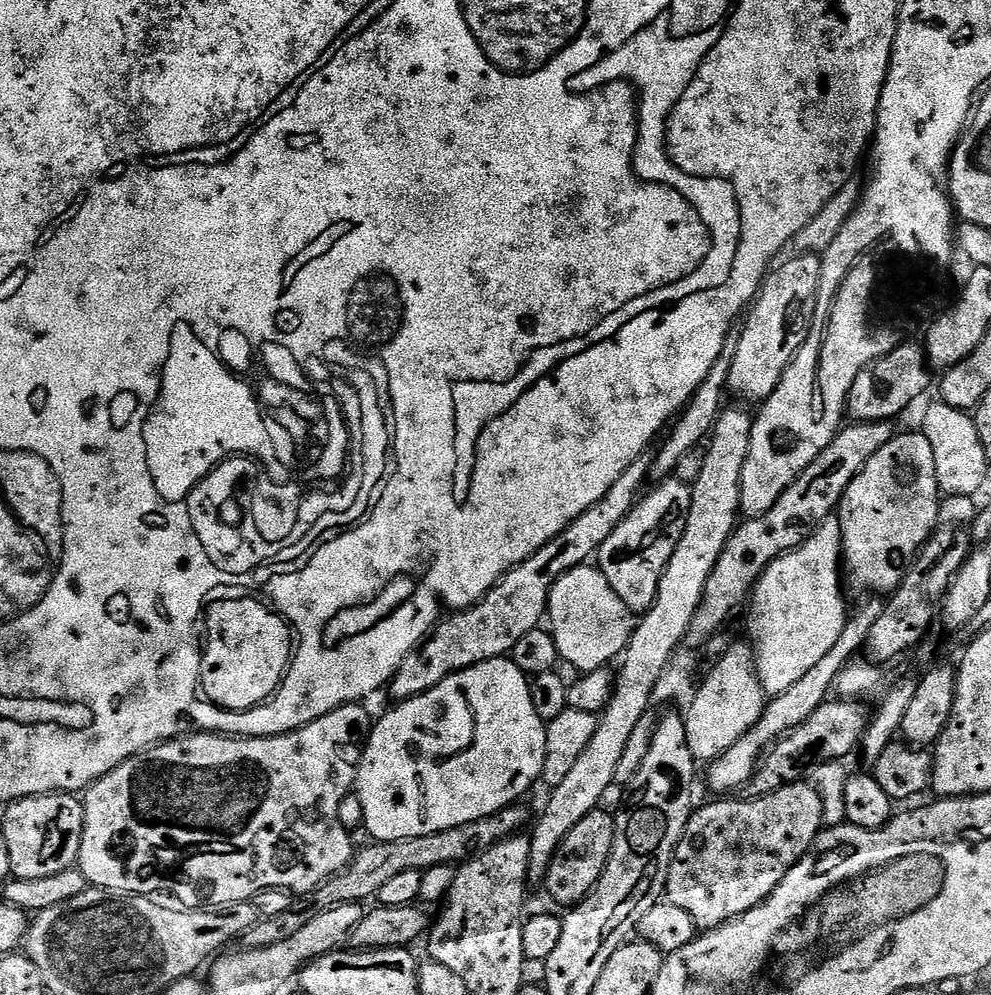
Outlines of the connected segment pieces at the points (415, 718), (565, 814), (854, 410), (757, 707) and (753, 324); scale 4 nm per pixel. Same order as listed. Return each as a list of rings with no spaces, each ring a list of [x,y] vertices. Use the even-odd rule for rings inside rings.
[[[501,658],[498,660],[487,660],[481,664],[470,666],[461,672],[454,672],[439,684],[434,686],[430,691],[424,692],[420,696],[416,696],[413,700],[399,701],[395,706],[389,707],[384,717],[377,719],[372,726],[372,735],[368,737],[366,743],[362,748],[362,755],[359,765],[356,769],[356,782],[354,785],[354,792],[360,796],[362,802],[362,810],[364,811],[363,825],[368,827],[371,834],[377,842],[390,843],[398,838],[422,838],[426,834],[438,834],[442,830],[450,830],[454,826],[466,826],[466,822],[478,822],[478,818],[486,818],[490,814],[494,814],[503,808],[511,808],[513,804],[517,803],[528,791],[532,788],[532,783],[539,781],[543,774],[543,763],[547,760],[547,727],[546,722],[542,718],[538,718],[538,710],[534,710],[534,698],[532,697],[532,685],[529,677],[519,668],[511,658]]]
[[[731,406],[721,411],[706,444],[702,474],[698,474],[696,483],[691,485],[692,505],[688,525],[674,550],[674,558],[670,558],[662,574],[662,582],[658,582],[658,594],[650,610],[639,617],[638,623],[632,629],[628,647],[624,649],[619,661],[620,673],[617,671],[614,676],[610,702],[599,717],[597,729],[587,743],[586,750],[579,755],[578,762],[571,767],[571,771],[567,772],[567,777],[547,793],[548,805],[545,806],[544,813],[537,820],[535,817],[531,825],[528,874],[533,881],[543,881],[548,875],[550,862],[562,846],[566,834],[570,834],[570,830],[574,830],[574,826],[578,826],[578,822],[582,822],[586,814],[597,811],[603,805],[600,803],[603,802],[608,787],[617,783],[618,762],[622,762],[622,754],[630,743],[630,737],[638,722],[642,722],[642,718],[649,715],[653,707],[652,695],[658,680],[663,677],[672,656],[688,640],[688,631],[702,602],[706,582],[726,542],[738,527],[736,516],[741,515],[742,470],[748,461],[753,435],[753,413],[751,416],[746,409]]]
[[[905,342],[896,347],[893,352],[869,364],[854,378],[854,386],[848,391],[847,415],[853,421],[869,424],[886,420],[895,421],[895,416],[900,416],[930,384],[929,369],[926,367],[925,349],[918,343]]]
[[[748,643],[730,647],[701,681],[696,701],[684,714],[687,746],[698,762],[711,762],[750,732],[764,712],[766,693],[756,673],[755,651]]]
[[[796,254],[793,260],[769,271],[746,319],[744,330],[735,341],[736,353],[730,368],[727,391],[748,400],[767,401],[800,347],[808,342],[808,331],[816,314],[816,291],[820,288],[821,257]]]

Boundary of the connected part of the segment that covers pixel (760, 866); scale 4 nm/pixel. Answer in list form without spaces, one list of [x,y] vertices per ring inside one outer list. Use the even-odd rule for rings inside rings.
[[[808,782],[782,786],[774,794],[755,798],[720,798],[717,804],[697,807],[688,819],[668,871],[667,903],[682,906],[696,922],[697,929],[720,928],[727,920],[754,910],[780,885],[782,878],[807,852],[812,851],[818,827],[824,818],[823,800],[817,787]]]

